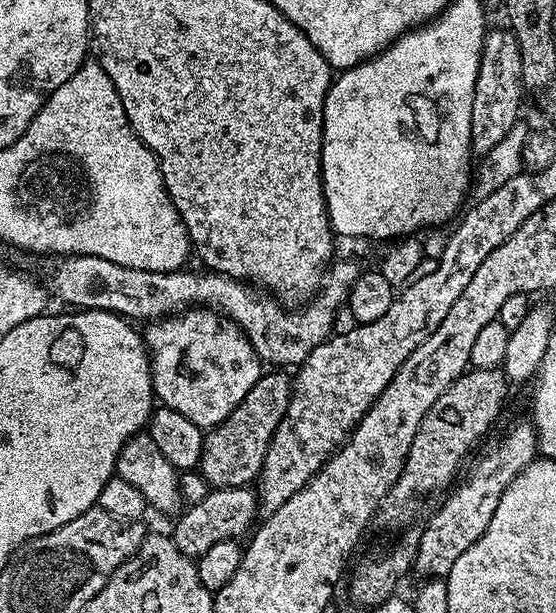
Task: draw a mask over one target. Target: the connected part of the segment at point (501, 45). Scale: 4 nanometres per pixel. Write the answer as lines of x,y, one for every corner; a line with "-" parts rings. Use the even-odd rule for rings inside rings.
490,28
483,39
483,51
479,59
479,75
475,79
475,91
471,103
471,143
474,154
490,152
503,137
518,124
517,112
521,109
521,93
526,92
523,84
523,63
520,62
519,43
513,30

